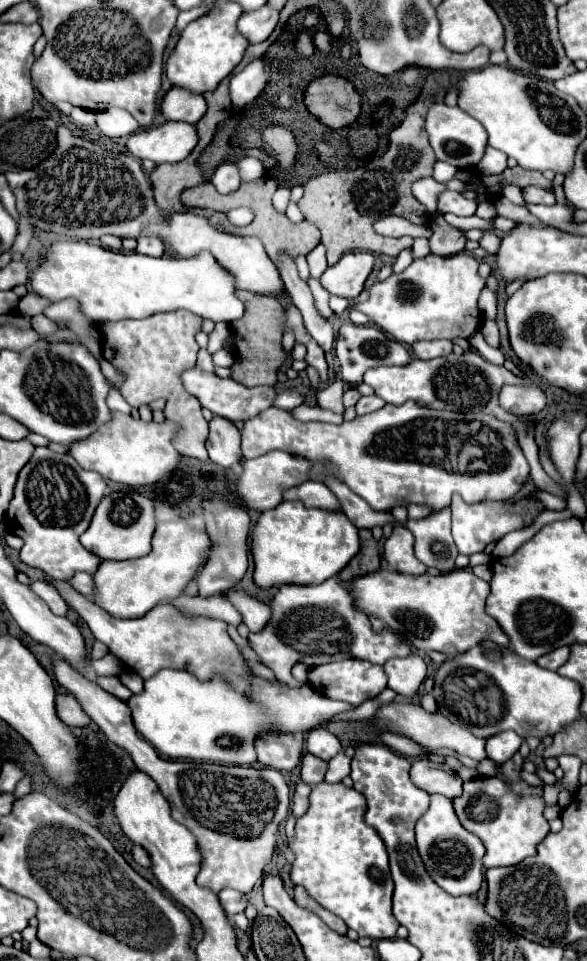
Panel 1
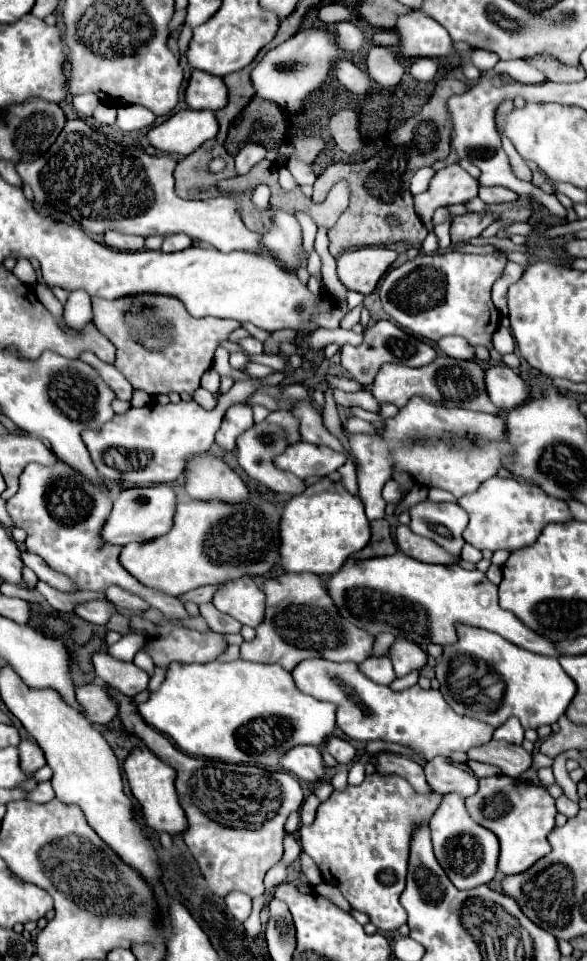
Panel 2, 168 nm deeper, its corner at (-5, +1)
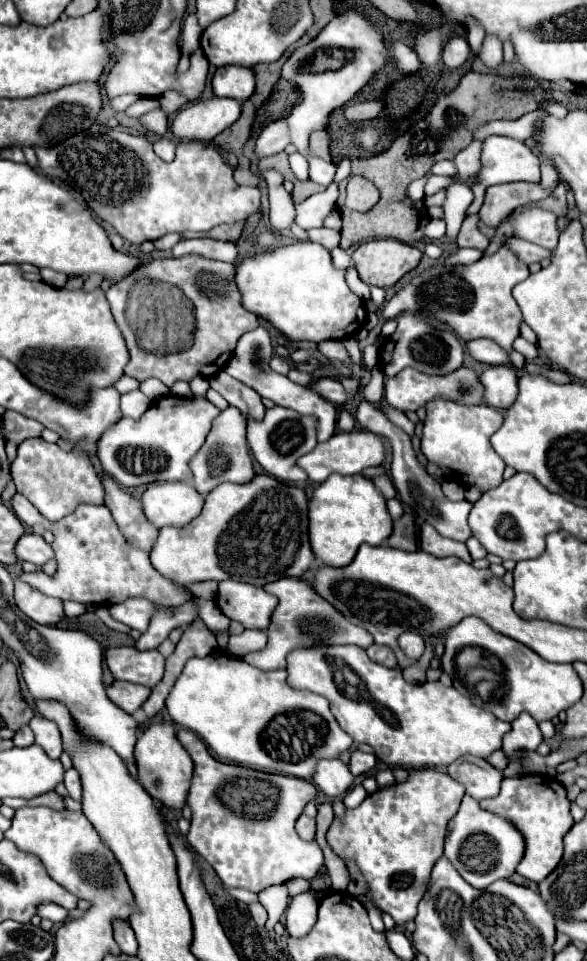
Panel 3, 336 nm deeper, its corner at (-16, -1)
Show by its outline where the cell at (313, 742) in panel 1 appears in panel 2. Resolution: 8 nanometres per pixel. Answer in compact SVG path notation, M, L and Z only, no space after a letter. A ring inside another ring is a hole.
M329 737L327 743L325 743L325 749L327 749L327 751L337 759L337 763L341 763L341 765L351 763L351 761L355 759L355 755L357 755L355 747L353 747L349 741L339 739L339 737Z

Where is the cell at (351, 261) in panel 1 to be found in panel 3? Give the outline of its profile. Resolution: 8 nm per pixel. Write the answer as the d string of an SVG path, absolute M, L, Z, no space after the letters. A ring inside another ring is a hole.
M376 239L362 243L354 253L354 265L366 285L388 289L402 275L420 263L422 253L396 239Z

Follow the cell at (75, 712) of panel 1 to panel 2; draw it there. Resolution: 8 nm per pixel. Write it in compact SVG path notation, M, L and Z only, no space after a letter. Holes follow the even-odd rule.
M89 683L83 687L77 687L77 701L81 701L85 709L85 717L91 723L109 723L117 715L117 703L111 697L111 693L105 689L105 685Z

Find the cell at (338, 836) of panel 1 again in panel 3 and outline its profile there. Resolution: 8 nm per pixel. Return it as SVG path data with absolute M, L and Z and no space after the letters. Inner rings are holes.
M410 769L404 783L394 783L390 787L380 787L376 793L368 795L356 809L346 809L344 817L334 817L328 829L328 845L344 861L354 861L366 879L368 895L378 905L380 911L390 913L396 925L406 925L416 917L418 901L422 899L434 861L442 855L446 825L456 815L458 805L464 797L464 787L456 783L448 773L438 769Z

